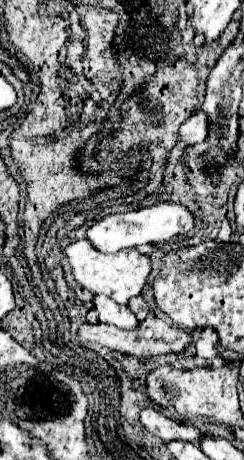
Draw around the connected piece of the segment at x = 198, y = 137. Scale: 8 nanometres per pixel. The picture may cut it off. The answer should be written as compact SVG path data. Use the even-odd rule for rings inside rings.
M196 112L180 126L180 140L186 142L188 146L204 142L206 134L208 134L208 118L204 116L204 112Z

